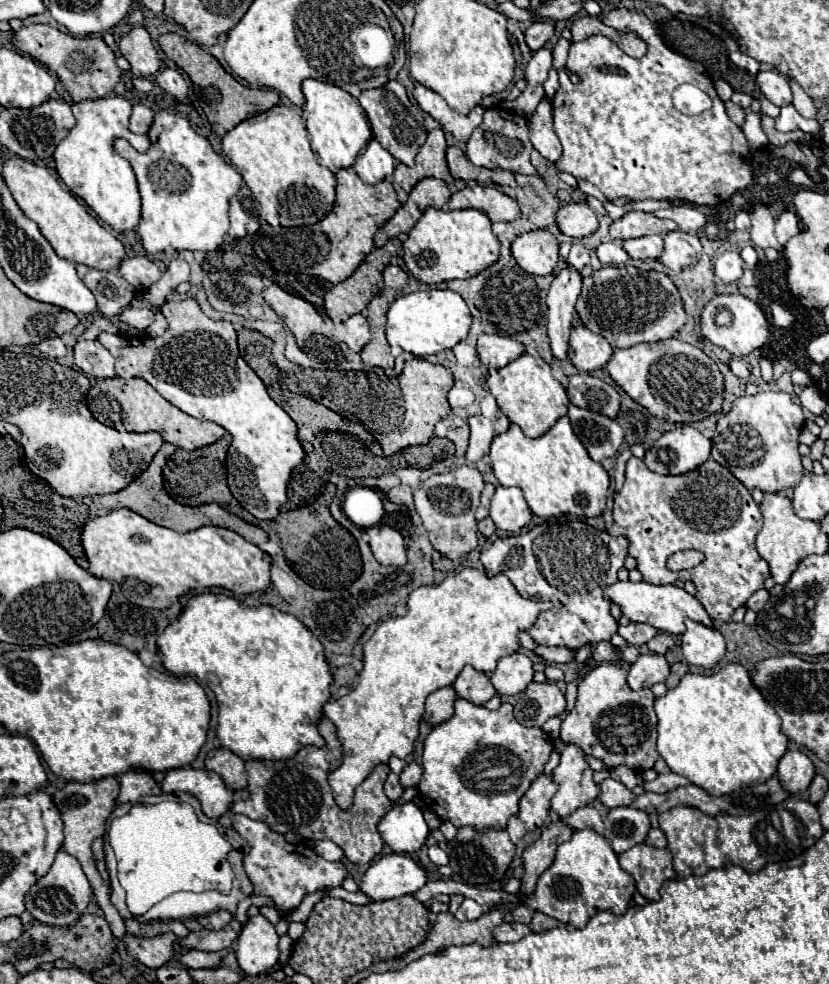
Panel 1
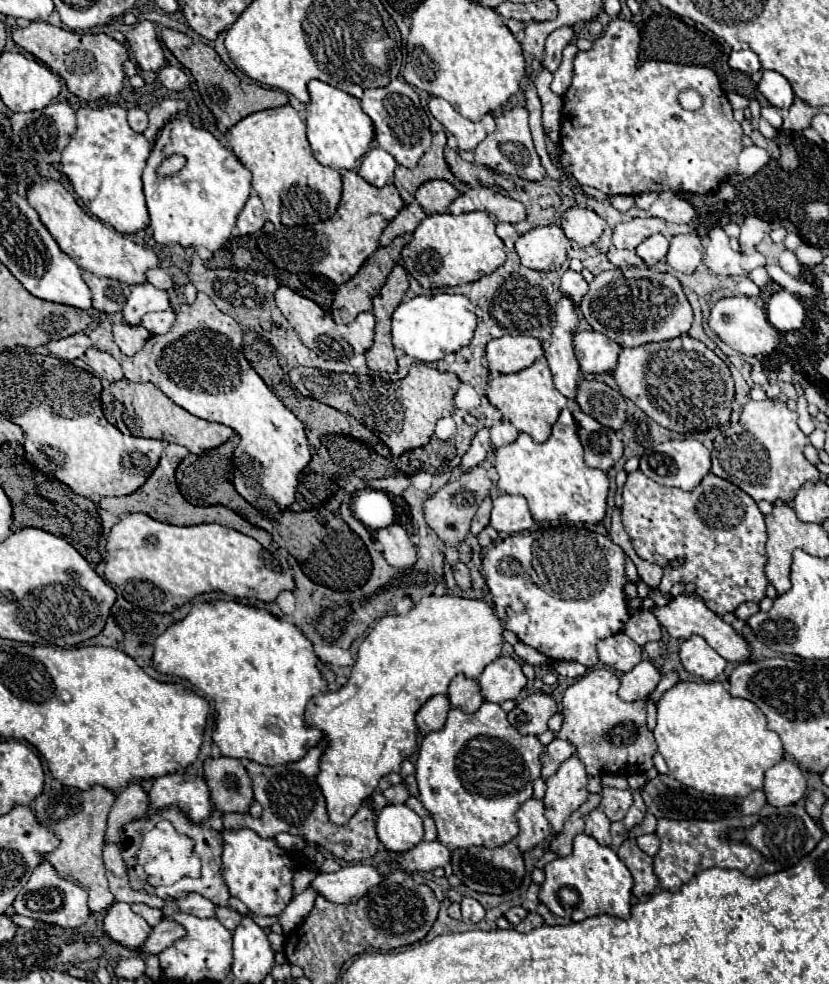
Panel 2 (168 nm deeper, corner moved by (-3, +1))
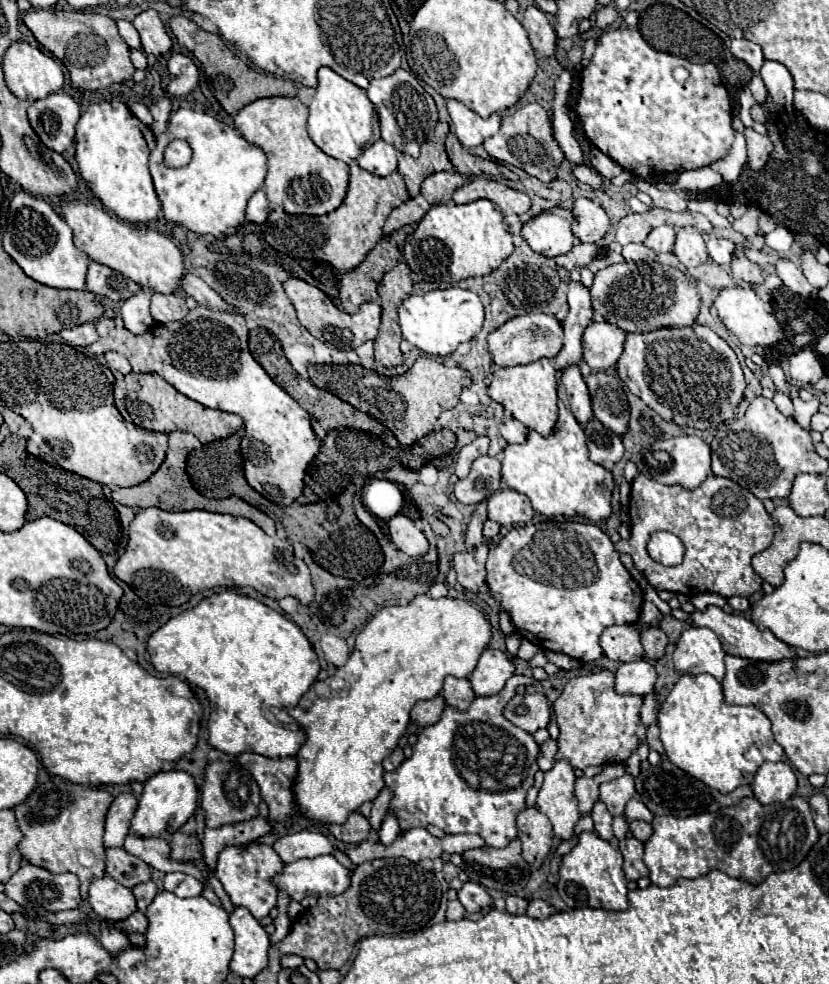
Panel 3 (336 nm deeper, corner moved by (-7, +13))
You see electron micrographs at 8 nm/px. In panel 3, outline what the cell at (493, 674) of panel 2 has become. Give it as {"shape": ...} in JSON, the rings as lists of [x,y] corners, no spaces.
{"shape":[[[486,649],[470,675],[470,685],[478,697],[490,697],[504,687],[512,673],[514,663],[506,653],[498,649]]]}

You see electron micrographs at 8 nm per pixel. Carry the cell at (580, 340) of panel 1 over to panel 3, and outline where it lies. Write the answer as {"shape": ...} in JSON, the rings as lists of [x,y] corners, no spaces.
{"shape":[[[592,323],[582,337],[584,347],[584,361],[596,369],[608,369],[614,367],[624,351],[626,333],[612,323]]]}

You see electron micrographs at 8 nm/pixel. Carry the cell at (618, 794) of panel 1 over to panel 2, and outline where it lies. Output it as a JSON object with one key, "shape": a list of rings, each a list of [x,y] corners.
{"shape":[[[604,787],[600,795],[602,795],[600,809],[608,815],[610,821],[620,821],[620,817],[624,817],[630,805],[634,803],[630,791],[622,791],[614,787]]]}

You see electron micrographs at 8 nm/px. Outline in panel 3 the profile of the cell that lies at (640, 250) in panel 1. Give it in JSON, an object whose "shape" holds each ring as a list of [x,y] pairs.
{"shape":[[[662,225],[662,227],[656,227],[656,229],[650,231],[644,245],[654,249],[656,253],[660,253],[660,251],[668,253],[674,247],[674,237],[676,237],[676,231],[672,227],[668,227],[668,225]]]}

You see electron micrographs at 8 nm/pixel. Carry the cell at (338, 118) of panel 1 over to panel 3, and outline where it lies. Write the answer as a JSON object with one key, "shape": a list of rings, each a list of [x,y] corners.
{"shape":[[[322,67],[318,71],[318,87],[316,95],[310,103],[308,117],[308,135],[310,139],[330,157],[350,163],[358,159],[358,155],[366,149],[372,139],[372,121],[374,121],[374,105],[368,99],[366,91],[346,81],[330,67]]]}

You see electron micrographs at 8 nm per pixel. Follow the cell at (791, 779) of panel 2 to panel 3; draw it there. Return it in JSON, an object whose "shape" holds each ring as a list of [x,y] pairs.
{"shape":[[[786,761],[764,763],[754,781],[752,781],[754,799],[762,805],[770,805],[774,801],[786,801],[796,793],[796,775],[794,769]]]}

